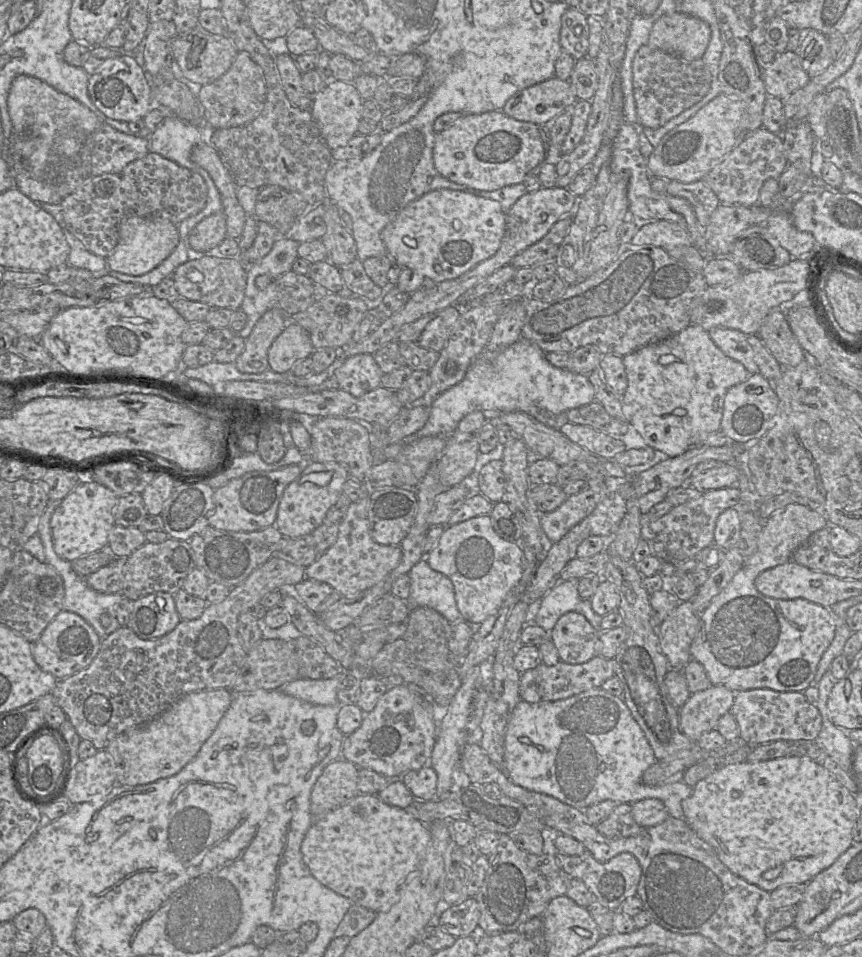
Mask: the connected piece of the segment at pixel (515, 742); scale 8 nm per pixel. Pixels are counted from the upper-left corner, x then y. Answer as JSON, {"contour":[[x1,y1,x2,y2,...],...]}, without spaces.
{"contour":[[593,688,579,694,573,695,566,699,556,700,556,701,540,701,535,703,529,703,523,700,520,700,515,708,509,715,509,719,506,727,505,734,505,753,504,753,504,770,507,773,508,777,515,784,526,788,531,791,543,793,549,796,552,796,561,802,575,807,577,809,585,810,589,806,597,804,605,800,612,800,617,803,629,803,633,804,637,801,647,799,647,798,656,798,661,800,667,808,669,816,674,818,683,818,684,813,682,809,682,801,688,798,693,791,693,787,686,785,682,781,679,782,667,782,660,786,647,786,641,782,642,775,649,767,651,767,656,762,654,752,639,724,633,718,629,708,626,703,608,693,602,688]]}

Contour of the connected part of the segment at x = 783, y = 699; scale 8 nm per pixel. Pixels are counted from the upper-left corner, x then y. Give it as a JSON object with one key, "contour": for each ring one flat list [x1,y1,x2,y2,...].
{"contour":[[764,688,736,692,730,713,738,724,740,739,747,745,762,745,778,740,815,740,822,726,820,711,806,699,803,692,779,692]]}

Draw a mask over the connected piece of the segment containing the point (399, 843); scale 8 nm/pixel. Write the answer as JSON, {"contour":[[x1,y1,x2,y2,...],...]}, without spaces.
{"contour":[[358,794,313,819,301,843,302,859,320,883,379,913,420,866,431,840,429,824,383,802,377,794]]}

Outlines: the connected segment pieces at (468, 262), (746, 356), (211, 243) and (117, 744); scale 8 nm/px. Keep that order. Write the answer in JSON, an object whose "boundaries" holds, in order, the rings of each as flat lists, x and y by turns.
{"boundaries":[[[438,189,425,193,424,195,411,201,404,208,402,208,397,216,383,228,383,230,381,231,381,239,387,249,387,255,391,257,395,262,403,267,415,270,424,278,429,278,431,280,441,282,454,279,467,272,480,262,493,256,500,247,501,240,505,233,505,226,505,212,502,210,499,202,458,190]],[[714,327,709,334,715,345,726,356,743,364,751,375,759,373,753,350,748,343,748,335,739,330,724,327]],[[220,211,201,220,190,231,187,242,194,251,207,252,217,248,226,237,226,217]],[[226,688,187,693,148,723,114,738,105,750,114,763,116,785,140,786,180,773,216,729,231,704,232,693]]]}

